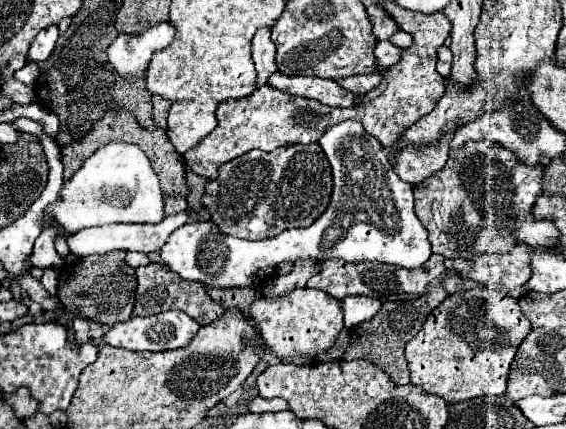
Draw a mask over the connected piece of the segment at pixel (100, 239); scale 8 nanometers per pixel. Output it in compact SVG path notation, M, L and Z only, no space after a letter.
M188 211L176 213L176 215L168 215L164 217L160 223L154 225L140 225L140 223L112 223L112 225L102 225L102 227L88 227L88 229L80 229L78 233L66 237L72 255L76 257L86 257L86 255L104 255L110 251L142 251L142 253L154 253L158 251L166 239L170 237L170 233L174 229L178 229L180 225L184 225L188 221Z

